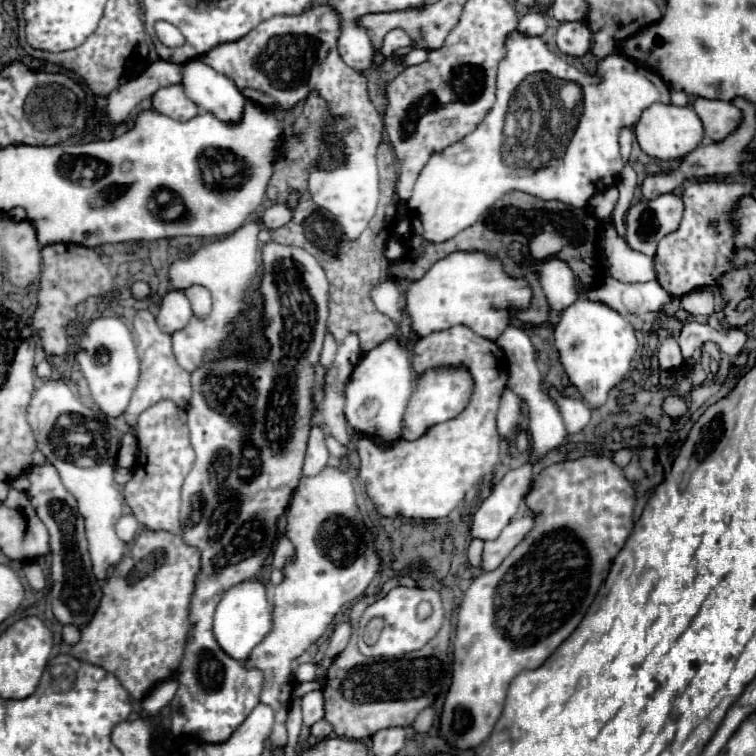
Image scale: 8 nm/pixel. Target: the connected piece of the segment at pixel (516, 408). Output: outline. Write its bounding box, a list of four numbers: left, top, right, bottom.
[497,392,523,436]

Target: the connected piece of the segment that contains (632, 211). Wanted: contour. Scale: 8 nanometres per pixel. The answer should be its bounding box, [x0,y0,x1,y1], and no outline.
[625,194,683,258]

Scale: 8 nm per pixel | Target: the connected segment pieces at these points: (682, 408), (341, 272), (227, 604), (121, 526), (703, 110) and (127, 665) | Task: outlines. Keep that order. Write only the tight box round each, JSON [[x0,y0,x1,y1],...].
[[663,396,687,422],[271,146,397,352],[215,580,273,660],[117,512,139,542],[693,98,741,142],[71,528,199,702]]

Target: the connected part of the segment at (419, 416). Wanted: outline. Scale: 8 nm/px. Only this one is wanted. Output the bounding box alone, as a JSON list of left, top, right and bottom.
[403,364,473,440]

